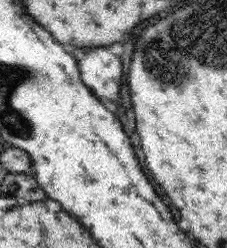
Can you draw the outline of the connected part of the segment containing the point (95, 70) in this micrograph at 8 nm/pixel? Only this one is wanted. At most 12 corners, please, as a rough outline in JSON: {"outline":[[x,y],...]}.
{"outline":[[78,48],[83,82],[120,101],[122,62],[106,48]]}

